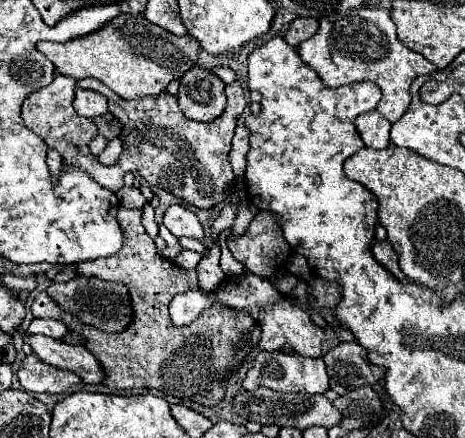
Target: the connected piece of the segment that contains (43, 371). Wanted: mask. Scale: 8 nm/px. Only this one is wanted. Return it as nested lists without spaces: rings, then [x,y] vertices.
[[[29,353],[21,361],[17,377],[25,391],[53,393],[53,395],[65,393],[67,389],[71,389],[71,385],[81,383],[81,377],[69,375],[69,371],[61,371],[61,369],[43,363],[35,353]]]

